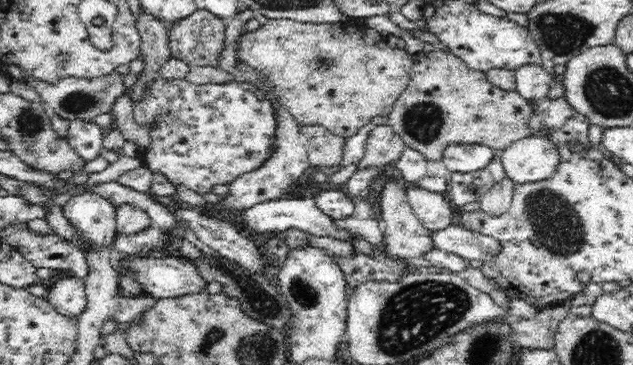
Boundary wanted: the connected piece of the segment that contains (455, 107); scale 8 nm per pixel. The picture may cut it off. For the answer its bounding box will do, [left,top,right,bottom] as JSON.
[388,51,533,161]

